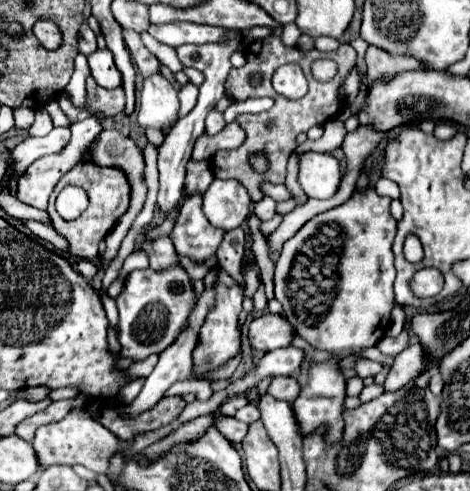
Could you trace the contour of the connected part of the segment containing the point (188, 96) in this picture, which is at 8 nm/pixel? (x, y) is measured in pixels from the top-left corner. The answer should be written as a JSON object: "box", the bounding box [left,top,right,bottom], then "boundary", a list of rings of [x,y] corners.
{"box":[178,83,198,117],"boundary":[[[194,83],[182,85],[182,89],[178,91],[178,99],[180,99],[180,113],[178,113],[178,117],[184,117],[186,113],[192,111],[192,107],[196,105],[196,99],[198,99],[198,89],[194,89]]]}

